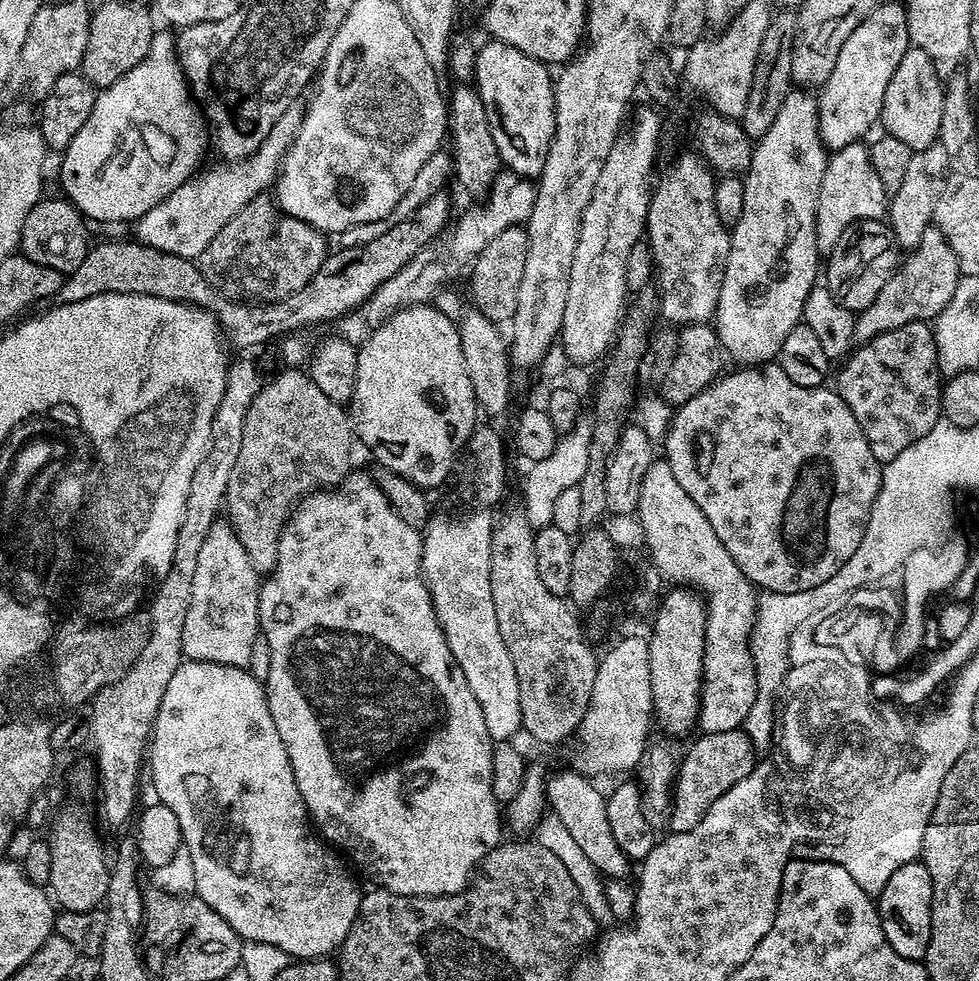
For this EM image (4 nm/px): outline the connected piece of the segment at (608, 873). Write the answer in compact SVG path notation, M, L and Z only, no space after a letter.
M575 770L556 772L546 780L546 804L550 812L558 816L566 826L571 837L578 842L580 849L590 858L604 878L627 877L630 861L614 842L614 834L610 834L610 820L606 818L606 796L595 788L593 781Z

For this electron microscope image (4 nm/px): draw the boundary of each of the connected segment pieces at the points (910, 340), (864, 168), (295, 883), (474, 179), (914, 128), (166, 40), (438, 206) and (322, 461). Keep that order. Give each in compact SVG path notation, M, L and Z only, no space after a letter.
M915 320L906 326L898 326L894 330L878 334L873 340L867 340L865 344L859 345L843 364L844 369L836 376L835 391L839 392L846 406L850 406L850 414L858 418L862 434L866 434L866 442L870 442L870 454L874 454L874 458L881 466L898 458L898 454L902 454L906 446L918 442L918 438L926 438L926 434L930 434L930 430L934 430L934 426L941 420L942 377L938 366L936 343L932 337L931 327L925 321Z
M857 142L845 148L835 149L829 155L828 165L822 178L816 207L816 246L827 254L842 238L846 226L860 220L878 220L885 215L889 193L882 186L882 178L873 170L870 162L870 148L867 143Z
M185 659L183 663L180 663L162 696L156 721L152 725L150 781L157 788L160 803L170 806L170 810L174 810L174 815L178 818L178 826L184 835L183 845L188 848L194 862L194 877L197 883L195 895L199 896L202 902L206 902L210 910L217 912L240 935L241 941L253 940L270 946L278 946L278 950L282 950L289 958L296 960L324 958L335 953L344 943L346 934L360 909L362 888L352 881L351 874L344 869L345 861L315 831L308 832L310 817L302 802L302 794L298 794L298 782L294 782L294 770L290 766L286 746L282 746L278 726L274 726L274 718L270 714L268 705L268 693L265 685L261 681L259 684L250 673L248 668L222 666L218 662L198 662Z
M456 86L447 97L448 102L448 132L450 133L450 151L452 153L452 170L454 180L464 188L469 188L474 195L483 197L492 187L494 178L502 171L498 146L494 146L494 134L490 134L490 122L486 118L486 106L482 106L482 98L476 93L475 87Z
M909 47L907 54L898 62L890 86L886 86L886 98L882 102L879 123L889 136L906 142L913 152L921 152L937 143L939 122L942 119L944 87L942 77L934 70L930 58L920 48Z
M157 31L150 42L150 50L146 54L146 58L142 58L142 62L138 62L138 66L134 66L134 70L130 70L122 78L118 78L118 82L114 82L109 88L97 91L94 110L90 110L86 122L82 122L82 130L78 130L78 134L74 134L74 142L70 142L70 146L63 149L64 161L60 164L60 184L64 187L63 195L80 211L80 215L89 221L100 220L101 225L121 224L124 226L128 224L127 220L129 222L139 220L151 208L158 206L158 202L162 202L170 193L178 190L178 186L182 186L188 181L188 177L197 171L196 163L203 158L204 151L210 148L209 125L206 123L201 105L194 99L188 87L184 71L180 68L180 61L176 59L176 42L173 33L168 32Z
M447 191L434 194L426 202L422 202L422 206L414 210L414 214L390 226L386 234L374 238L374 242L366 242L366 246L333 251L322 262L318 274L314 274L314 278L310 278L310 282L302 286L302 290L290 294L284 300L241 302L239 299L229 298L202 275L196 260L178 258L174 254L159 252L149 248L147 244L133 242L131 239L124 240L125 238L108 238L104 240L105 244L93 243L86 258L82 258L82 266L64 276L64 284L54 300L56 304L69 304L113 292L193 304L195 308L204 308L216 317L220 331L231 347L233 344L236 348L256 348L284 330L302 328L306 324L322 324L326 320L334 320L338 316L342 318L359 309L380 289L382 282L394 278L394 274L398 274L402 266L409 264L422 249L429 247L449 227L448 195Z
M288 366L272 381L268 380L257 396L250 402L245 412L245 425L242 431L242 448L235 459L226 486L223 507L228 508L226 519L238 534L238 542L246 546L250 562L257 573L267 574L276 564L280 534L293 508L305 496L314 492L331 490L341 484L353 471L352 444L354 445L354 425L345 405L331 401L318 390L309 373Z

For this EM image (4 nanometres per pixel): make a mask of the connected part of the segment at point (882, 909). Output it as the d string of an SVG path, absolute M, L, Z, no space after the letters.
M919 859L911 860L906 866L898 866L890 874L890 882L878 893L878 911L886 942L907 960L923 961L926 946L930 946L932 929L932 883L930 870Z

